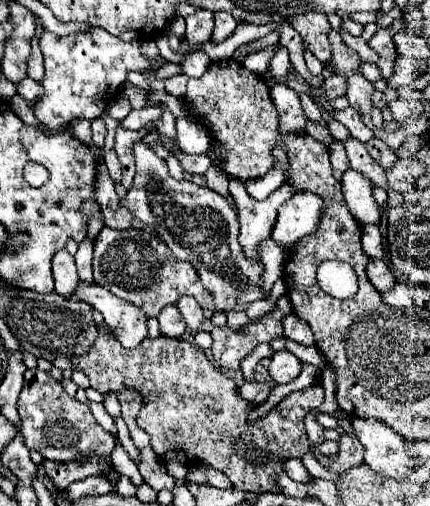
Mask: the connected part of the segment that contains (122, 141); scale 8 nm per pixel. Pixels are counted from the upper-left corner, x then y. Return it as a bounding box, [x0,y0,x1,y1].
[116,123,152,189]

